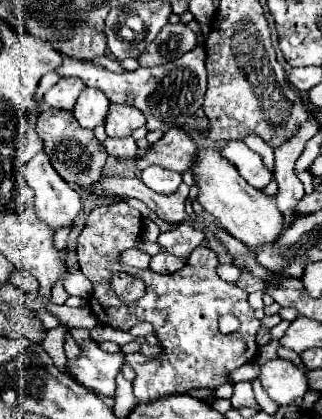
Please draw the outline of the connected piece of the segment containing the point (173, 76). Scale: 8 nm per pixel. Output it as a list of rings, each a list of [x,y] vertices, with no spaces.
[[[197,45],[187,51],[183,57],[169,61],[159,67],[139,67],[135,71],[111,73],[105,67],[93,65],[89,61],[77,61],[65,57],[65,63],[57,69],[63,77],[79,77],[87,87],[101,89],[111,103],[137,107],[145,119],[149,131],[169,131],[173,127],[185,127],[203,105],[203,95],[207,91],[207,75],[205,75],[205,47]]]

